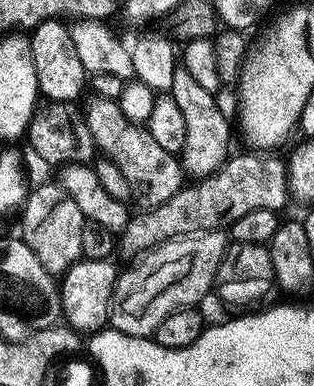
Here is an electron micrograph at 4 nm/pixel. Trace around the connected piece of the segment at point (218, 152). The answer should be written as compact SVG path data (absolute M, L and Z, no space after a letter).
M183 67L175 71L175 79L171 79L171 87L167 90L168 96L179 107L183 115L183 124L187 126L187 139L181 149L179 160L186 174L194 173L194 178L208 177L209 174L221 168L227 160L229 151L229 121L225 118L223 110L217 106L217 97L208 93L200 86Z

